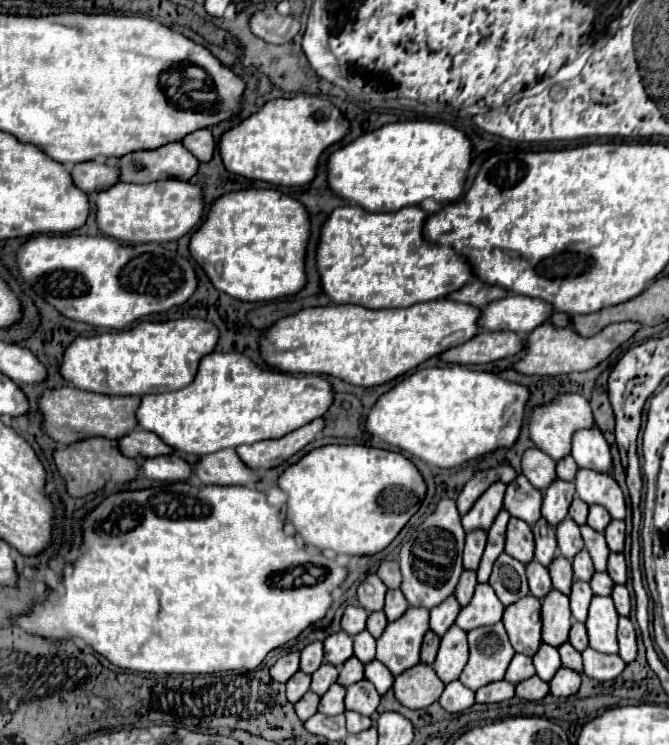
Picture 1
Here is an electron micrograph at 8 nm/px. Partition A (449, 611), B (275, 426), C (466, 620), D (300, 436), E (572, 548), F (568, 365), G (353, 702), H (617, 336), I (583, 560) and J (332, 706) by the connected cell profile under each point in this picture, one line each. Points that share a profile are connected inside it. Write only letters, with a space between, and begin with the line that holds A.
A
B
C
D
E
F H
G
I
J

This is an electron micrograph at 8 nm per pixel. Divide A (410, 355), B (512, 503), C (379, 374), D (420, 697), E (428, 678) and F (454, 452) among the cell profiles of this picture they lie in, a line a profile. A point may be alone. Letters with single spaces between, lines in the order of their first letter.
A C
B
D E
F

